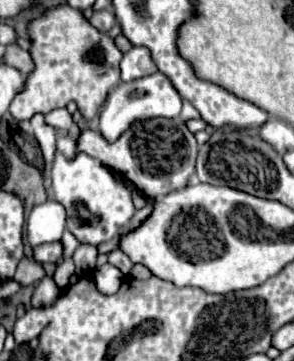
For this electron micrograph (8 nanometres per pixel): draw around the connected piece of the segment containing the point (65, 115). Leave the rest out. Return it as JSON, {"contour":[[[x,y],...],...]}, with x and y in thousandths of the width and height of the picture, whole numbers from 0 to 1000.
{"contour":[[[180,302],[180,313],[153,319],[153,335],[194,363],[228,363],[248,346],[248,319],[228,302]]]}

